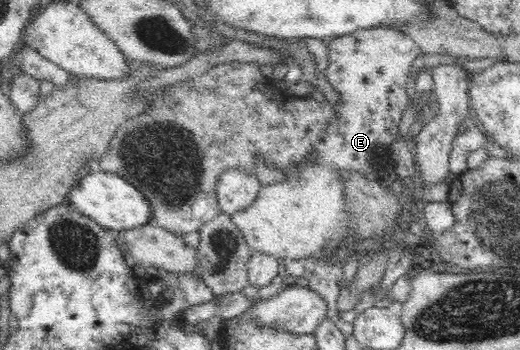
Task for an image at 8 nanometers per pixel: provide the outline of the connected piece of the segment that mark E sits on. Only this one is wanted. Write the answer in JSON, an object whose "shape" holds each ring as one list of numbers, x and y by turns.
{"shape":[[390,26,358,29,341,37,332,37,326,43,329,49,329,66,325,70,325,76,343,103,334,104,335,120,316,140,316,144,312,144,307,156,314,157,312,165,299,166,298,171,292,171,280,183,261,186,258,198,250,206,231,215,235,227,253,251,262,251,277,259,295,261,332,254,338,250,342,236,357,236,346,210,346,185,339,172,356,171,372,178,374,171,380,172,391,166,389,154,392,150,389,146,398,138,399,124,409,100,407,83,415,72,413,63,421,53,416,42]]}

